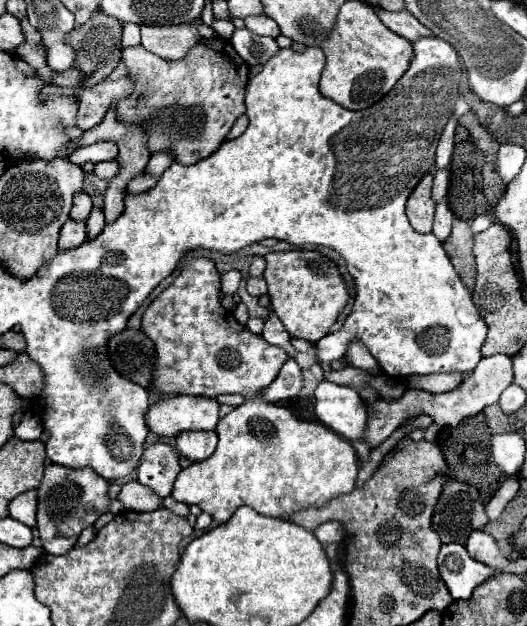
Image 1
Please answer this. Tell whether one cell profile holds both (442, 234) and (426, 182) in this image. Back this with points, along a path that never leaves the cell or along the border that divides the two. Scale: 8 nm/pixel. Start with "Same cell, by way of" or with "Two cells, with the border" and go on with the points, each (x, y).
Two cells, with the border (431, 233), (431, 231), (433, 230), (433, 219), (437, 203)

